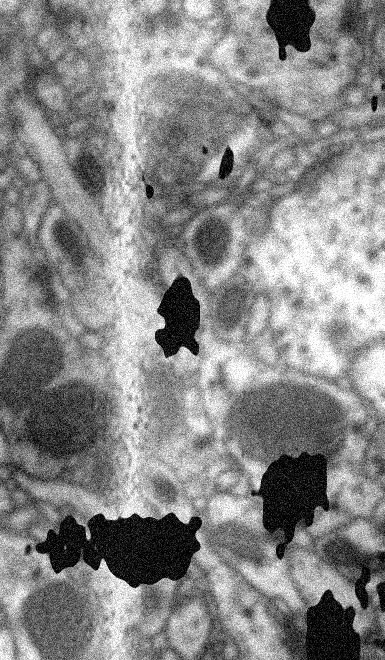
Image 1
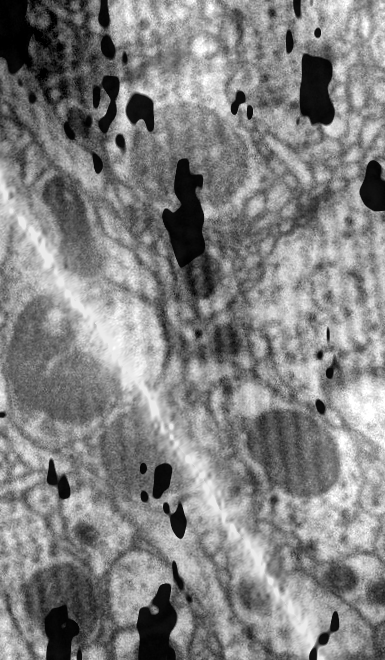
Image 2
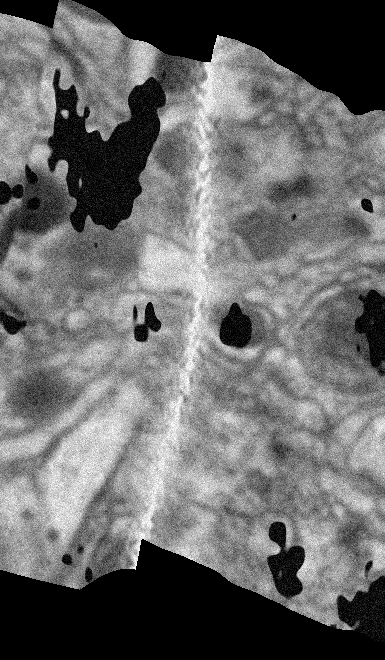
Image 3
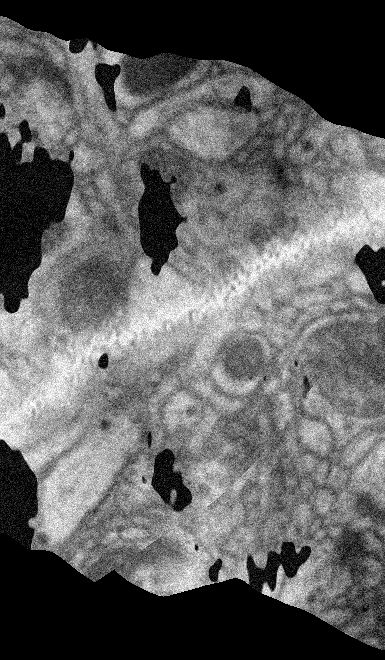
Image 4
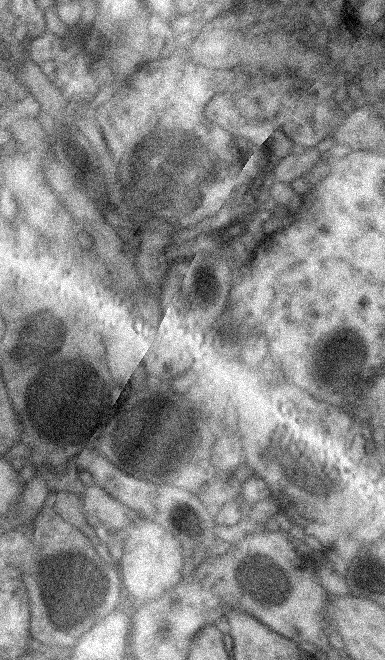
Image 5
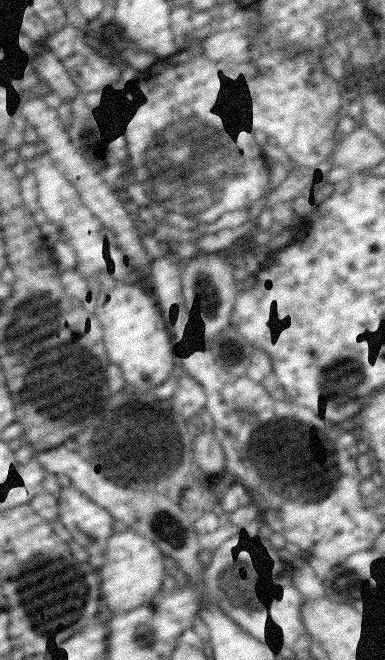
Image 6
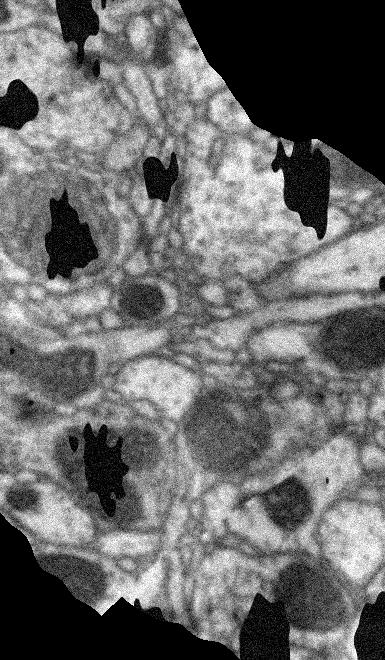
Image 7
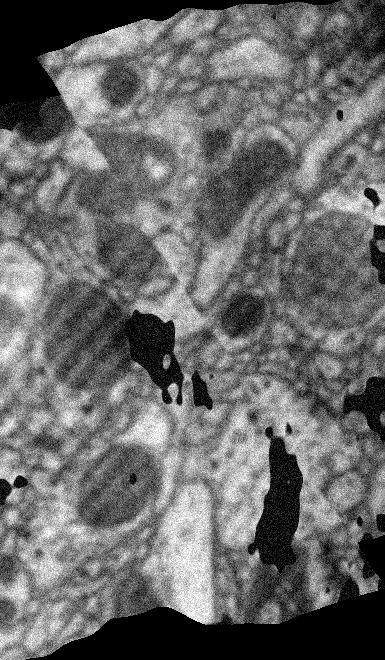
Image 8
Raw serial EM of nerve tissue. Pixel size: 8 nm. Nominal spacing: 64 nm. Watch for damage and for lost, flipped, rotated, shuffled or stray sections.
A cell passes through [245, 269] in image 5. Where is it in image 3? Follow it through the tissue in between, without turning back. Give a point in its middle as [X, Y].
[202, 448]

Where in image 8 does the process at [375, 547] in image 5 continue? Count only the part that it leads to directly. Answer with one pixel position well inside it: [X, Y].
[0, 603]

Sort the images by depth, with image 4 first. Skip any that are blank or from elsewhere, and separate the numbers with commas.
4, 3, 7, 8, 2, 1, 6, 5

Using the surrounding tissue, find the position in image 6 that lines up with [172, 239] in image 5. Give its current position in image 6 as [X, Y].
[193, 233]

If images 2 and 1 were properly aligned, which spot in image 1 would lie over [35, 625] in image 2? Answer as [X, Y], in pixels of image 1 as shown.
[35, 644]

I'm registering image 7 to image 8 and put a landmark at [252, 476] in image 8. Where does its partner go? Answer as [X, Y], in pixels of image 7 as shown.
[256, 237]

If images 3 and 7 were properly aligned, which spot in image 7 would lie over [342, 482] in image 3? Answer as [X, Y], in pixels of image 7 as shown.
[145, 111]

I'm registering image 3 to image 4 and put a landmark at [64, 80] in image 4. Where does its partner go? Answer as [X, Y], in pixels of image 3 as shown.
[71, 57]

